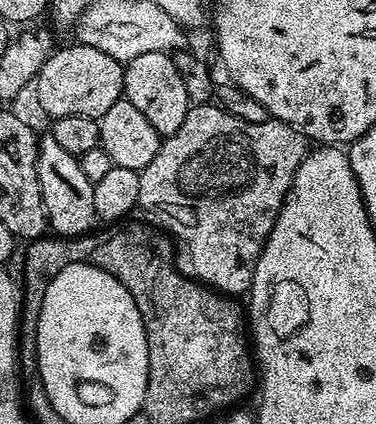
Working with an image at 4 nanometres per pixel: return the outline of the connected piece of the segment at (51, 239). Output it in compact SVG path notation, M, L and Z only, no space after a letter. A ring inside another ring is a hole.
M94 233L85 236L56 236L49 234L30 241L24 248L23 284L21 280L20 322L17 333L17 352L31 352L36 354L37 318L40 317L41 302L48 282L61 272L66 266L86 263L96 252L100 244L100 237Z

